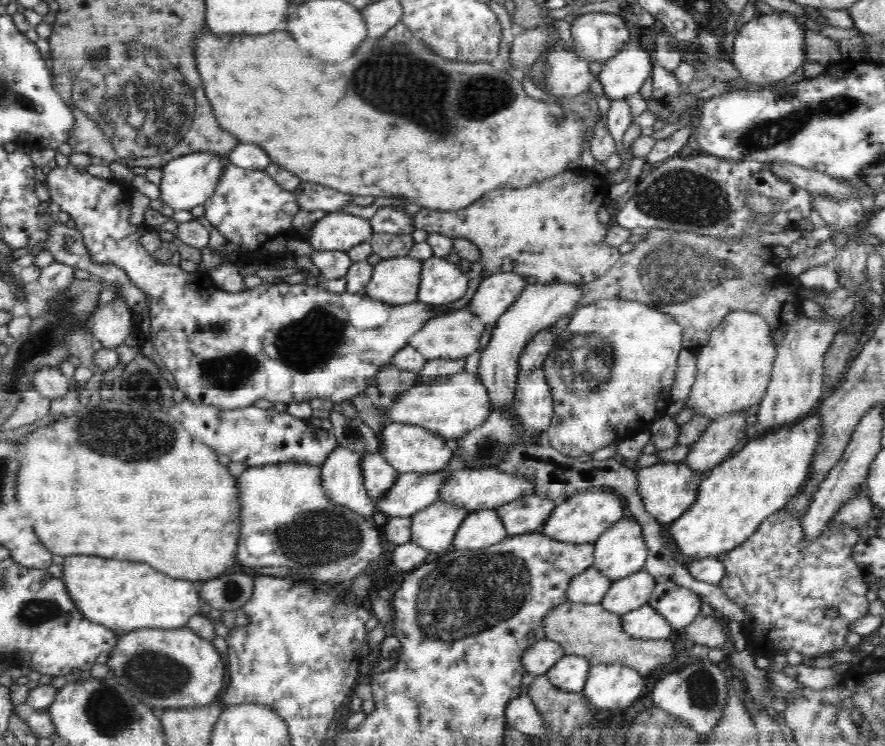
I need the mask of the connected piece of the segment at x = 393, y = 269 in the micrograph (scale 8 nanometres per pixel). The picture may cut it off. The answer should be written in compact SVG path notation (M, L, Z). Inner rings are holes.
M410 256L381 259L375 266L363 294L391 305L415 302L421 283L423 261Z

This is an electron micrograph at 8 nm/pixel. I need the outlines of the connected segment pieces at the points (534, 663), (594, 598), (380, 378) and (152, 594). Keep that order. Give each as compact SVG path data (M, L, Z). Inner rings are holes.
M542 638L536 641L532 648L523 656L524 667L527 673L534 676L547 675L547 671L564 656L564 648L552 639Z
M590 566L571 579L566 592L567 600L580 604L600 603L610 586L611 580L602 576L596 567Z
M392 364L381 366L374 378L380 392L391 400L401 397L402 392L418 383L418 372L400 370Z
M68 556L63 562L61 578L79 612L92 622L103 623L118 634L143 628L164 630L186 627L190 617L200 612L203 604L199 584L188 579L170 578L156 572L146 562L122 562L98 556Z

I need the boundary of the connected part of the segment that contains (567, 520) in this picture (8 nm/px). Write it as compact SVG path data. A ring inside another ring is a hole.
M588 488L555 506L548 522L537 532L570 543L595 544L596 539L613 523L626 516L623 498L607 488Z

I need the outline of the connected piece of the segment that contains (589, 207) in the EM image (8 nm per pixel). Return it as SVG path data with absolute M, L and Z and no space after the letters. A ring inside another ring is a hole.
M569 171L525 188L489 191L471 206L457 211L436 211L424 207L411 219L415 229L428 234L442 234L453 242L465 239L474 243L480 249L479 262L489 274L516 271L526 277L528 285L584 284L604 276L622 255L618 248L605 242L606 228L598 220L598 210L609 199L607 186L599 188L590 183L574 171Z

